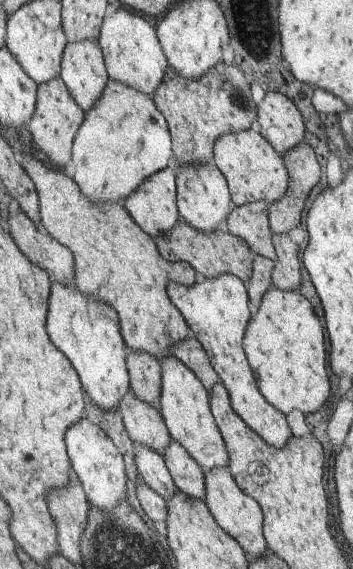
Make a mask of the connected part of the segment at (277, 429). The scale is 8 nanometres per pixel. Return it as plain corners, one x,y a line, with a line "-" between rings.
221,274
217,278
199,277
190,286
179,282
169,283
168,294
182,311
192,334
201,342
221,381
230,391
234,410
267,443
276,448
285,447
292,436
287,417
262,394
244,348
246,329
253,314
246,283
233,274

